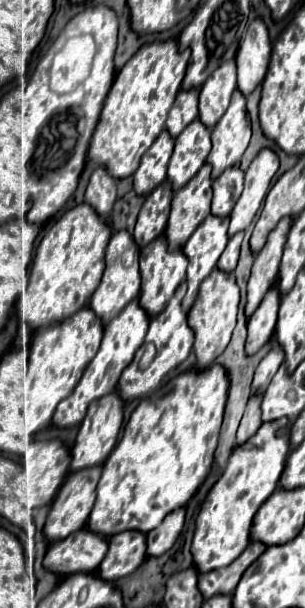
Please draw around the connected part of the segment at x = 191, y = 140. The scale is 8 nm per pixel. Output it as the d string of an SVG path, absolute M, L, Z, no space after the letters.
M192 121L180 137L176 137L176 147L168 163L168 181L172 189L184 187L204 165L210 151L210 129L200 121Z

